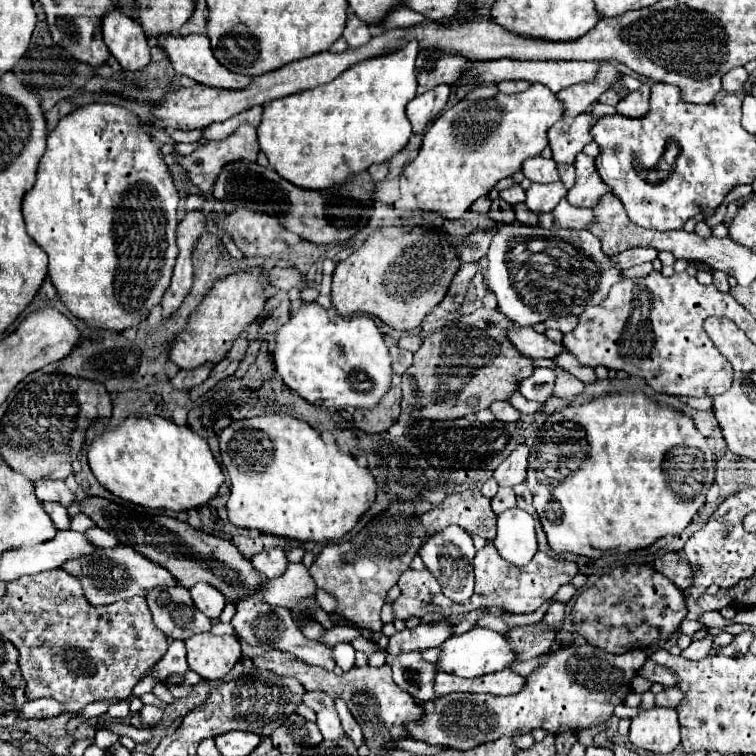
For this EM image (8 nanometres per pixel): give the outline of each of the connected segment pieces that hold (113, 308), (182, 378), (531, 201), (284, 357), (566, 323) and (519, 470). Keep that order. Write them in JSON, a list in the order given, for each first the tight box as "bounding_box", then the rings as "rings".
[{"bounding_box":[23,102,179,332],"rings":[[[93,102],[87,106],[77,108],[75,112],[67,114],[59,120],[55,130],[47,136],[47,152],[43,154],[39,168],[37,168],[37,182],[35,186],[25,194],[23,198],[23,218],[27,226],[27,234],[47,252],[49,256],[49,278],[53,286],[57,288],[57,294],[61,302],[69,308],[69,312],[81,320],[85,320],[93,328],[105,328],[105,330],[117,330],[123,332],[127,328],[135,328],[141,324],[153,306],[157,306],[169,286],[175,258],[179,254],[179,248],[175,244],[175,230],[177,230],[177,206],[179,206],[179,190],[173,182],[173,176],[163,162],[161,154],[161,142],[153,140],[151,134],[145,130],[145,124],[127,108],[115,106],[115,104],[101,104]]]},{"bounding_box":[171,362,211,390],"rings":[[[207,362],[207,364],[199,366],[199,368],[195,368],[195,370],[179,370],[171,382],[173,382],[175,388],[189,390],[193,386],[203,384],[209,378],[209,372],[211,372],[211,364]]]},{"bounding_box":[527,182,567,212],"rings":[[[549,182],[549,184],[531,184],[527,190],[527,208],[533,212],[551,212],[561,198],[565,198],[567,188],[565,184],[559,182]]]},{"bounding_box":[275,302,391,408],"rings":[[[317,302],[301,304],[275,332],[275,372],[283,384],[311,404],[325,408],[373,408],[391,386],[391,358],[385,336],[371,316],[341,316]]]},{"bounding_box":[545,316,577,332],"rings":[[[563,316],[563,318],[547,318],[545,328],[557,328],[561,332],[571,332],[577,324],[577,316]]]},{"bounding_box":[493,444,529,486],"rings":[[[519,444],[507,460],[501,462],[501,466],[493,472],[493,478],[497,480],[499,486],[515,486],[525,480],[527,472],[527,456],[529,456],[529,446]]]}]

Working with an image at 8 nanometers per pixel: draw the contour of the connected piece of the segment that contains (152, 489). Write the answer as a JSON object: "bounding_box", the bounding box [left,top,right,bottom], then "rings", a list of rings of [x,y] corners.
{"bounding_box":[87,414,225,512],"rings":[[[135,414],[127,416],[117,428],[107,430],[93,438],[87,458],[89,458],[91,472],[109,492],[145,508],[161,508],[161,510],[173,510],[173,512],[199,508],[217,496],[219,486],[225,480],[207,442],[191,428],[177,426],[173,420],[167,420],[161,416],[153,416],[153,420],[137,418]]]}

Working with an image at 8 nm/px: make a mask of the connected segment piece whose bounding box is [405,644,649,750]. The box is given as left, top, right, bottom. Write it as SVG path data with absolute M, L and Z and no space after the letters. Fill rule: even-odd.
M581 644L581 646L561 646L557 650L551 650L545 656L545 662L533 670L519 694L511 696L491 696L491 694L469 694L469 692L455 692L447 696L439 696L431 702L423 702L423 718L419 722L407 722L405 730L407 736L413 740L427 742L431 746L449 746L457 750L467 750L475 748L479 744L491 742L501 738L503 734L527 734L535 728L543 730L553 730L553 732L565 732L565 730L581 730L581 728L591 728L597 726L613 716L613 708L617 704L625 702L627 692L631 692L631 680L635 678L637 670L645 664L647 660L645 650L629 650L625 654L609 654L605 650L599 650L591 644Z

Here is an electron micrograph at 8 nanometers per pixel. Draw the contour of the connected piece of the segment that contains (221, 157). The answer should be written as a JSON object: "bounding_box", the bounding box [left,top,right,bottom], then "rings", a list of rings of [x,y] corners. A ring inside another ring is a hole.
{"bounding_box":[179,124,257,194],"rings":[[[245,124],[239,126],[229,138],[221,142],[209,142],[193,154],[179,158],[179,164],[189,172],[189,178],[199,188],[199,192],[207,194],[211,192],[213,182],[225,164],[235,160],[255,162],[257,154],[257,130]]]}

